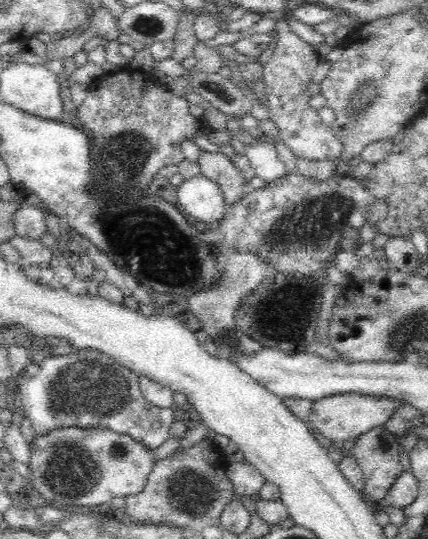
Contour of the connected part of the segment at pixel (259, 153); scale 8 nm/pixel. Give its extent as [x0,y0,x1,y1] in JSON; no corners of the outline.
[245,140,287,184]

